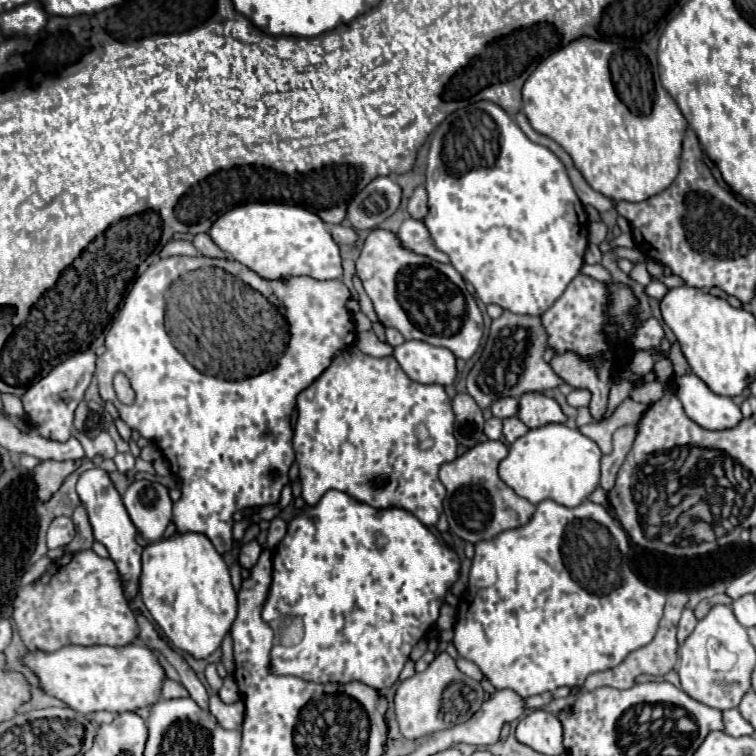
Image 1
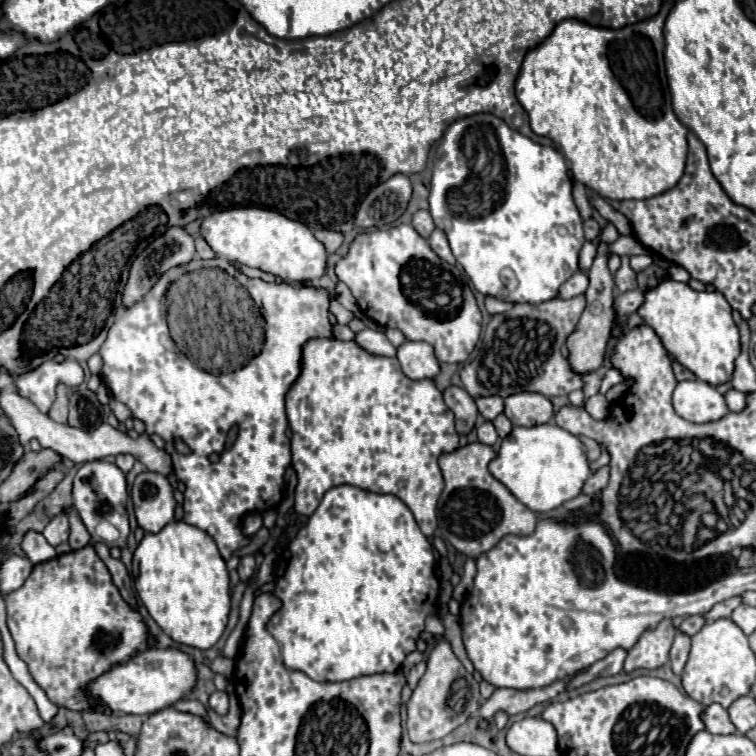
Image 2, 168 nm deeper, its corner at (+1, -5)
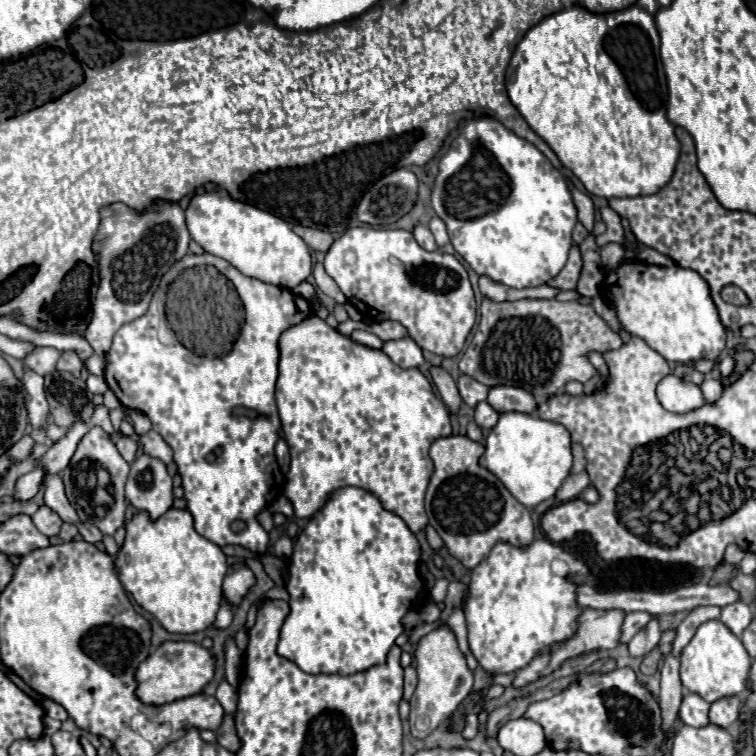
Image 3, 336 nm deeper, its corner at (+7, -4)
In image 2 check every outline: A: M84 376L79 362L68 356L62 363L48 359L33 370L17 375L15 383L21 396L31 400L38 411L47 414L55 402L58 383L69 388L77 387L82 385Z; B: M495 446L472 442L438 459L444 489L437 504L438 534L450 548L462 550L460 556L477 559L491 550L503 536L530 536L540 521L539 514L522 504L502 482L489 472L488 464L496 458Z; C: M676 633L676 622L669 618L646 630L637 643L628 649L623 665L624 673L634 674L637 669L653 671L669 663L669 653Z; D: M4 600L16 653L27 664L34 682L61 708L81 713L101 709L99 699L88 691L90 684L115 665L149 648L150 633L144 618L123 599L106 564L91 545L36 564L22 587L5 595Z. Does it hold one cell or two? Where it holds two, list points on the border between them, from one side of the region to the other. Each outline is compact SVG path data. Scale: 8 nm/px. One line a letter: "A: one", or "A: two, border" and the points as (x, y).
A: one
B: one
C: one
D: one

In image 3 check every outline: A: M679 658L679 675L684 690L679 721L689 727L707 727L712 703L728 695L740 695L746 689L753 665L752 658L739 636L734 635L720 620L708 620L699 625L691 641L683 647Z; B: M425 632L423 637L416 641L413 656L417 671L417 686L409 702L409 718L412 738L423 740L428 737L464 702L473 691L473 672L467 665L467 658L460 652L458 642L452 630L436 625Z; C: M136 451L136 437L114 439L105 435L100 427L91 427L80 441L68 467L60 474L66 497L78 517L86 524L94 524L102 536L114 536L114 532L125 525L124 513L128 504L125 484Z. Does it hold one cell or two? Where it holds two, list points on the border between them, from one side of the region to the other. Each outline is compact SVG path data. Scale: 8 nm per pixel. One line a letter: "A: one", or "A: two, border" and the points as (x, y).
A: two, border (684, 691), (695, 692), (710, 704)
B: one
C: two, border (114, 439), (116, 450), (129, 464)

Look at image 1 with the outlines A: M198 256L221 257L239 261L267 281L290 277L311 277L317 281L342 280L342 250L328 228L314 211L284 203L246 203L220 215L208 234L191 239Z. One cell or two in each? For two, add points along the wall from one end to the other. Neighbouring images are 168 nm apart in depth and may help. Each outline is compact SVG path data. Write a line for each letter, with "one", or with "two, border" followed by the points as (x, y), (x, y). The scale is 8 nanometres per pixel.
A: two, border (208, 233), (210, 238), (228, 256)

